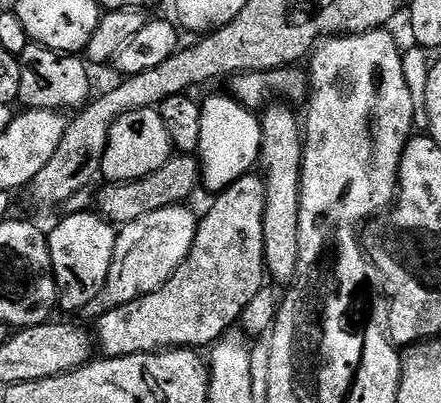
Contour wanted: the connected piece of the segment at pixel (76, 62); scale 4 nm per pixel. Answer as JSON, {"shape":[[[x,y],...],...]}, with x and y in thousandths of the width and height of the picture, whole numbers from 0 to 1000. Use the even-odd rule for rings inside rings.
{"shape":[[[63,107],[61,119],[41,139],[48,174],[48,213],[41,256],[54,270],[111,273],[141,280],[143,268],[177,273],[209,246],[206,189],[197,181],[202,159],[186,136],[122,129],[91,109]]]}

